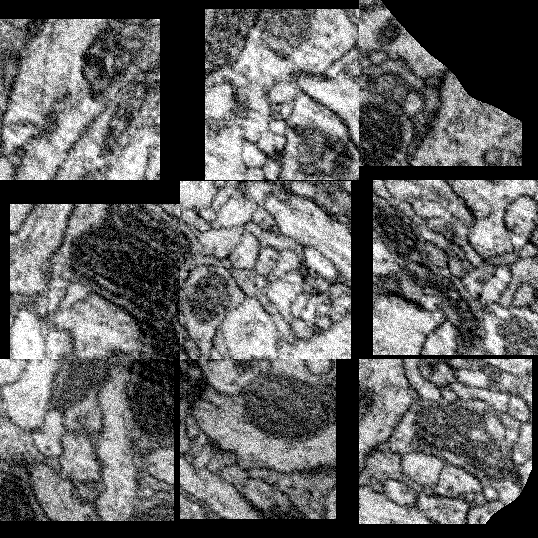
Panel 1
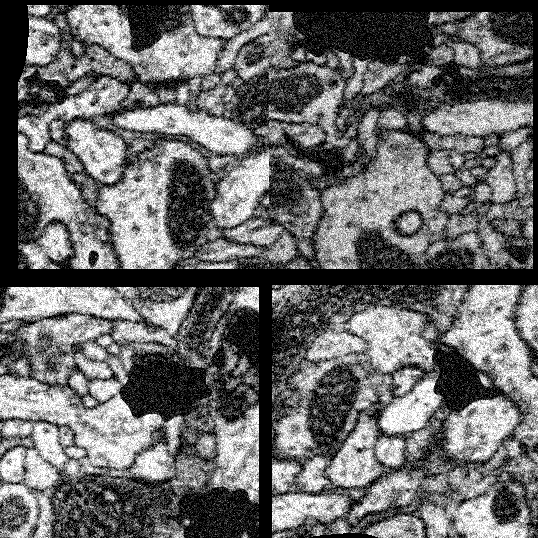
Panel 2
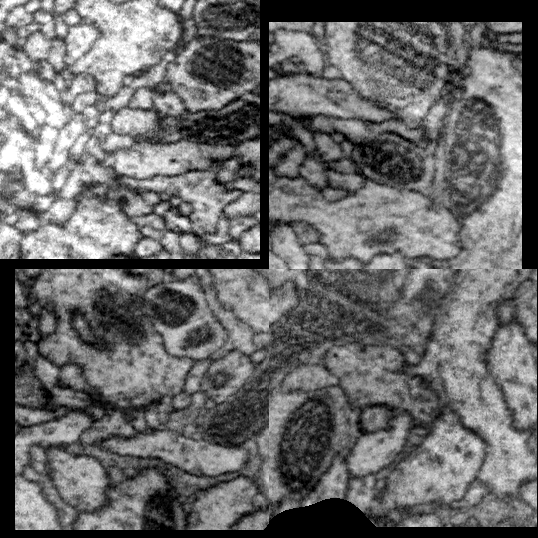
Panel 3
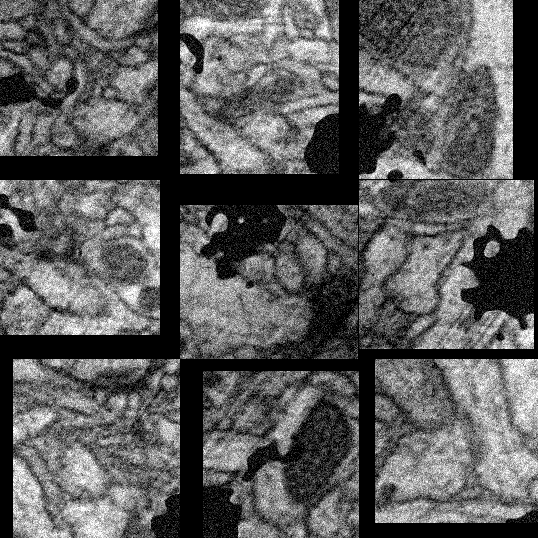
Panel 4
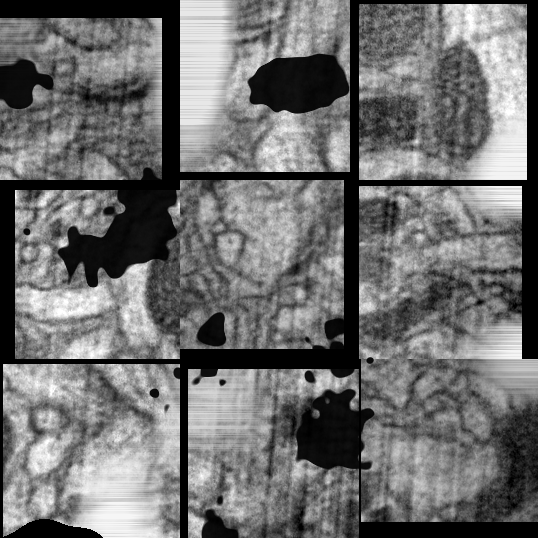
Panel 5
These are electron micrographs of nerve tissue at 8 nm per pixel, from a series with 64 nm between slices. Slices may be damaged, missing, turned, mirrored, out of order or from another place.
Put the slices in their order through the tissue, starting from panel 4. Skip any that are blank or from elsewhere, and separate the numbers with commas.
4, 5, 3, 2, 1

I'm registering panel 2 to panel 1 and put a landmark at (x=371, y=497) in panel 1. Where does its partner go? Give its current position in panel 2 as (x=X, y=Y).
(x=46, y=25)

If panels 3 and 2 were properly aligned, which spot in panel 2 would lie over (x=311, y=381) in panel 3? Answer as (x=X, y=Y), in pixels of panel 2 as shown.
(x=340, y=345)

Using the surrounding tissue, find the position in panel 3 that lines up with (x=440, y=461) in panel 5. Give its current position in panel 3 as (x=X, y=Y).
(x=263, y=288)

